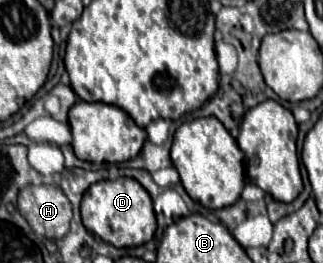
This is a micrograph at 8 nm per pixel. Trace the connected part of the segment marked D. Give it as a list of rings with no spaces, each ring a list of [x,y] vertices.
[[[119,177],[115,181],[105,179],[93,183],[83,195],[81,219],[91,233],[99,235],[103,241],[115,247],[139,247],[151,241],[157,229],[151,195],[139,181],[131,177]]]

